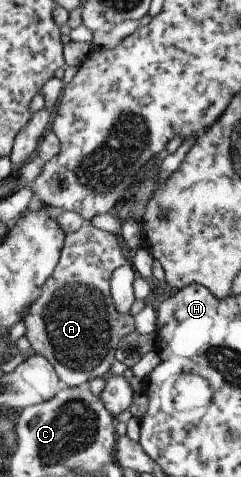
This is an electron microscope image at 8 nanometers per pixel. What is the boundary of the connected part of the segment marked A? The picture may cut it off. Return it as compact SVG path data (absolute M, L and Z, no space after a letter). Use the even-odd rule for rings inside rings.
M85 220L79 231L66 234L55 271L44 283L41 295L31 304L23 319L30 347L53 365L62 386L77 388L81 383L87 383L96 377L111 377L111 363L116 359L120 339L137 332L135 317L119 313L110 292L111 274L128 262L130 261L121 251L119 237L93 226L90 221Z

